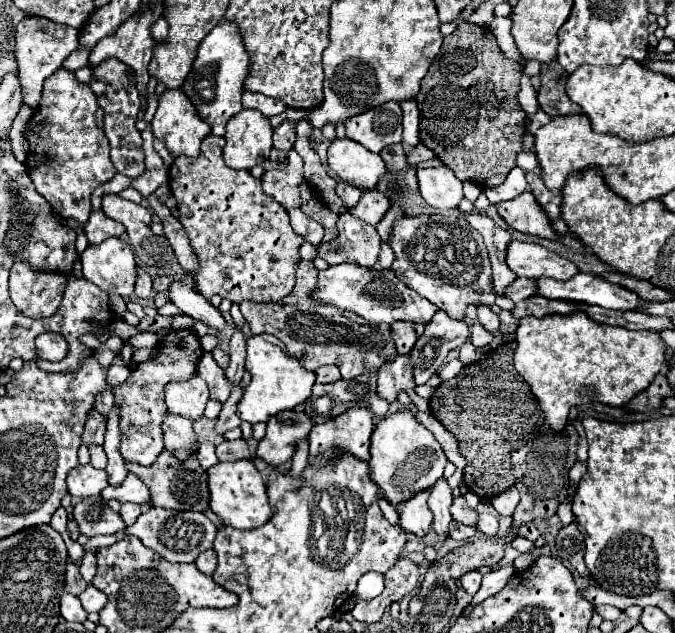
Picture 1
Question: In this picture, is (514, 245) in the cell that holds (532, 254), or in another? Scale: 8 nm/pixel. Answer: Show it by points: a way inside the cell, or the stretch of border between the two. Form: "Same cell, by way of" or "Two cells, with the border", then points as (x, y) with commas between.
Same cell, by way of (524, 251)

